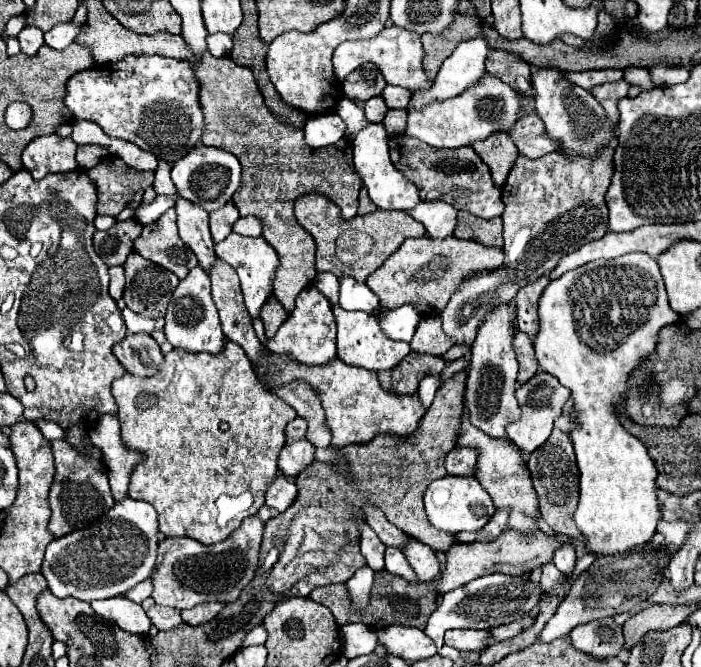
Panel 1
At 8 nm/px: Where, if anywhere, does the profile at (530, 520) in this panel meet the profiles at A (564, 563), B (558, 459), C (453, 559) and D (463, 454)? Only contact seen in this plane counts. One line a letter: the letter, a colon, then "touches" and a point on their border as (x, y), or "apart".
A: apart
B: touches (533, 483)
C: touches (522, 532)
D: touches (477, 455)

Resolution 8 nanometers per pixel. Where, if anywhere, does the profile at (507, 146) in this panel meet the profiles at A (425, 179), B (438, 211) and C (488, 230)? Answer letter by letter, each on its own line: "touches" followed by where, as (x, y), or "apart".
A: touches (487, 166)
B: apart
C: apart

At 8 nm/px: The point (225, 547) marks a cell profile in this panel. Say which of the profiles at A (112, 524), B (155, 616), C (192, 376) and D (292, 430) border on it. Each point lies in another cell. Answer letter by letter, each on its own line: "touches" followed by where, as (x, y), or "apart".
A: touches (156, 557)
B: touches (169, 606)
C: touches (214, 542)
D: apart

